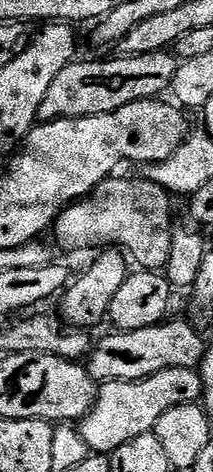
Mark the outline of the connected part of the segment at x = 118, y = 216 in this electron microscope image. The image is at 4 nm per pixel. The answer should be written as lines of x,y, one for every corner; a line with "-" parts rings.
145,178
101,181
87,196
69,204
54,223
56,240
68,248
96,248
99,244
122,244
140,259
144,270
167,269
172,241
172,204
163,186

